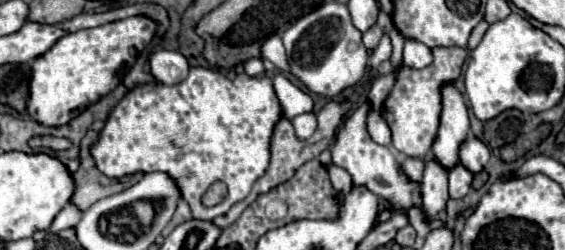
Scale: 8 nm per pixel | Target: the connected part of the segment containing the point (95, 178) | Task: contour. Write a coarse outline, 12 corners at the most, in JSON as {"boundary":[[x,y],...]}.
{"boundary":[[102,120],[80,142],[80,168],[72,174],[70,204],[88,210],[110,194],[130,188],[134,178],[112,180],[94,166],[88,150]]}

